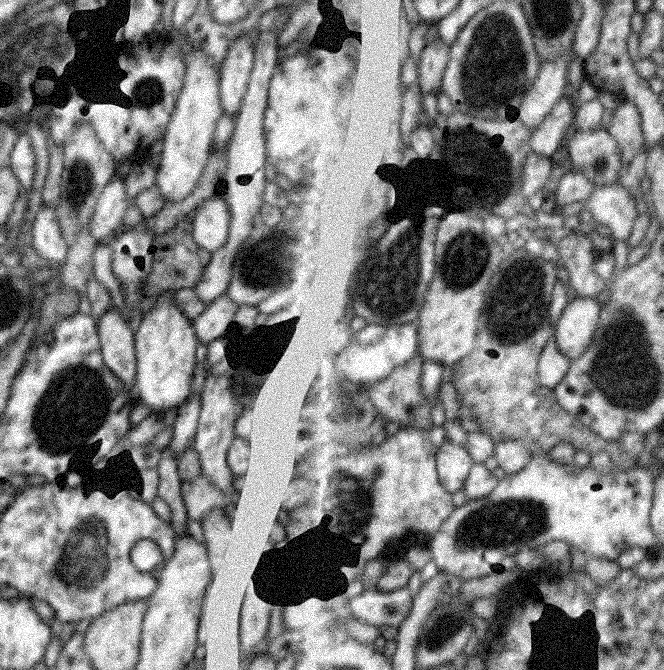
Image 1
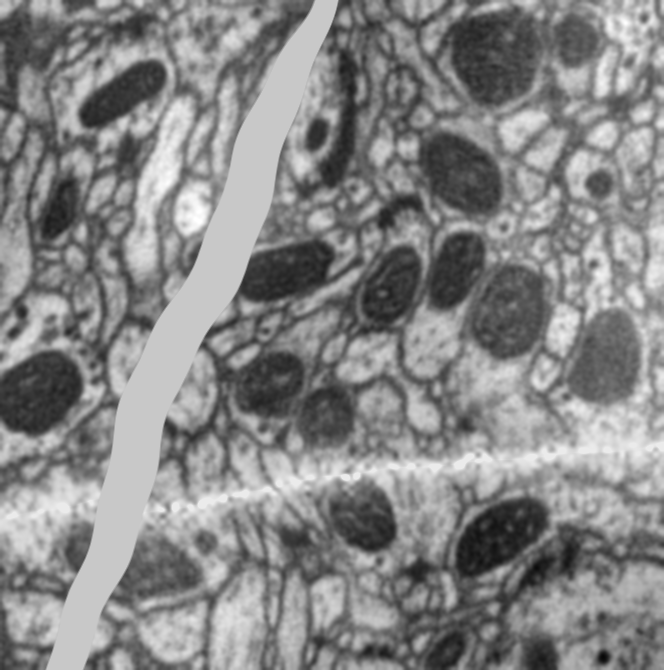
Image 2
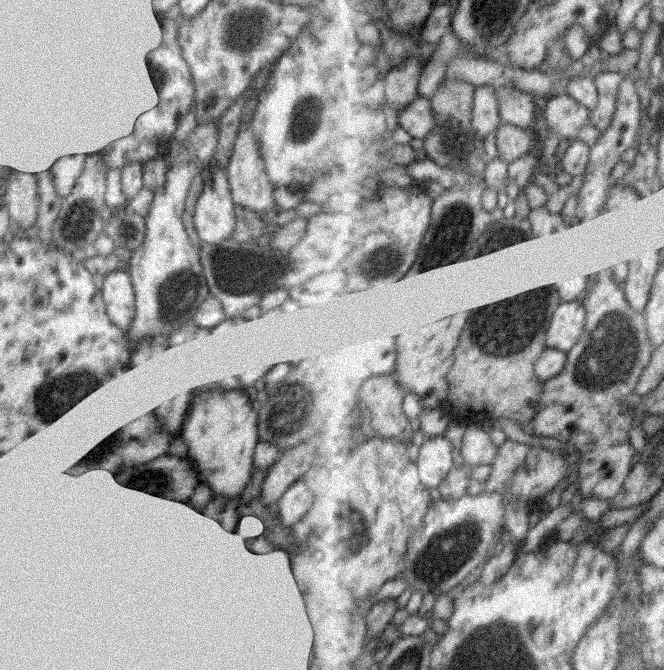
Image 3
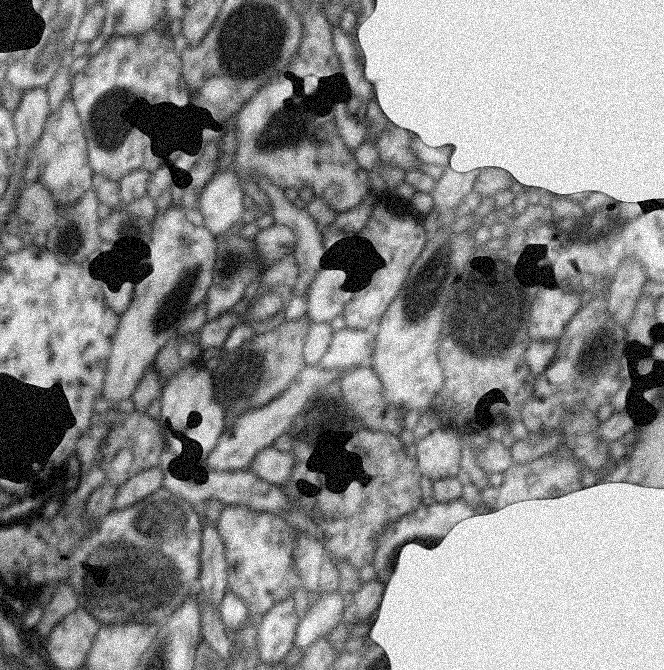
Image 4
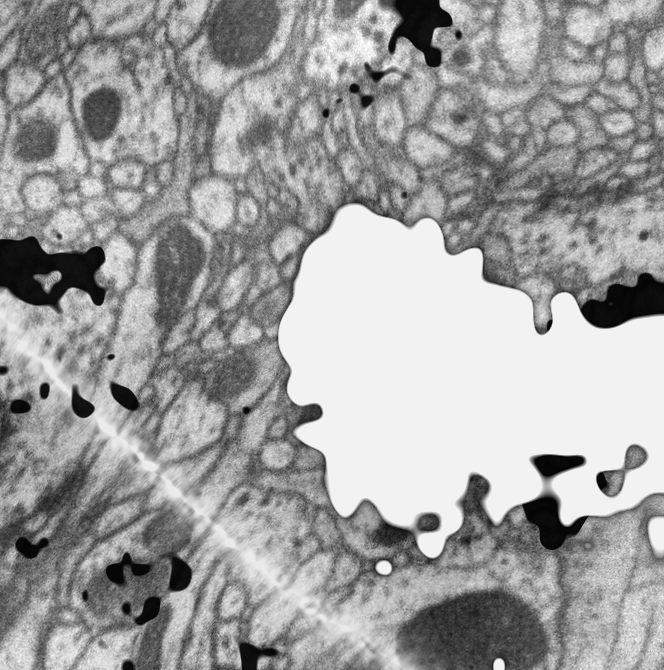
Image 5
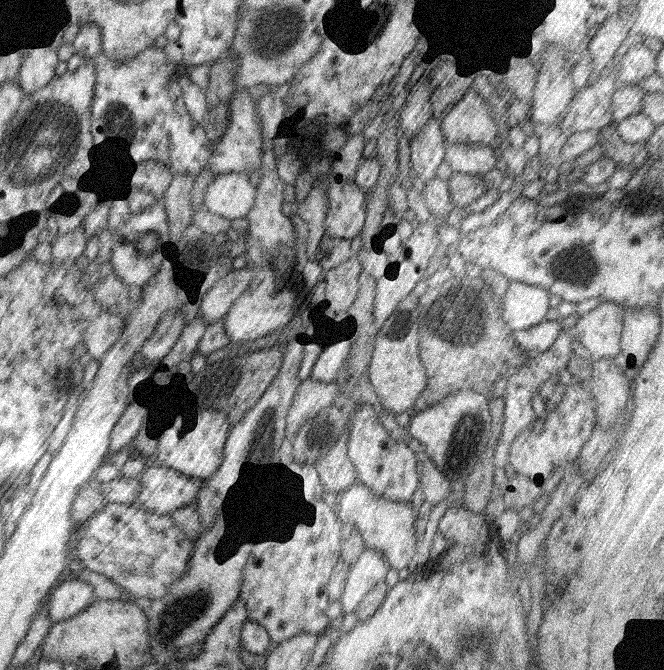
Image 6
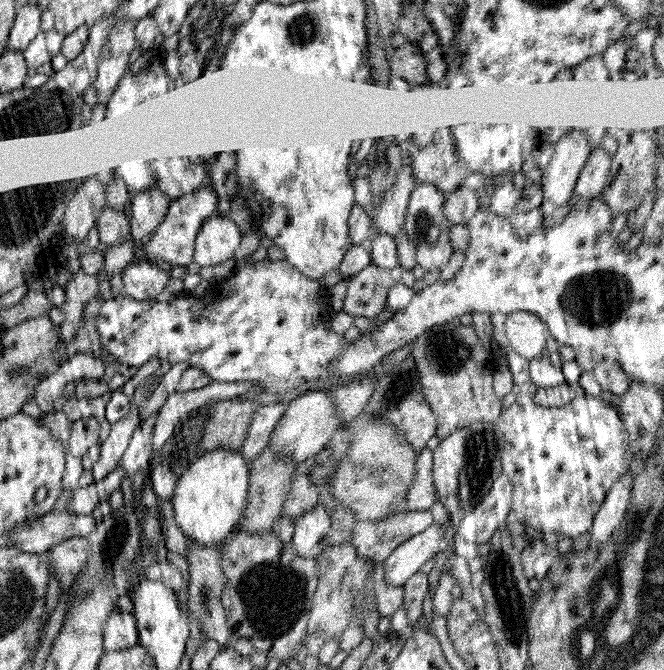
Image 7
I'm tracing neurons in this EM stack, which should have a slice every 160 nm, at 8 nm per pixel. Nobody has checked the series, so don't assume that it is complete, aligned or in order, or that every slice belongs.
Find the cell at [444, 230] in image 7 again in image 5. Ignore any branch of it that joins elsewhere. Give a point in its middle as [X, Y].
[390, 119]

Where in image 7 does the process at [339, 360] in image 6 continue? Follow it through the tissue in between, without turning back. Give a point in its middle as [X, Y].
[311, 419]

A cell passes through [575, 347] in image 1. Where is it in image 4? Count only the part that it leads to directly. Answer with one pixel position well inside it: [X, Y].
[555, 307]

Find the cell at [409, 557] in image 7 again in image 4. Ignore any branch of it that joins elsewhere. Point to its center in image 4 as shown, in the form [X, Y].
[327, 614]

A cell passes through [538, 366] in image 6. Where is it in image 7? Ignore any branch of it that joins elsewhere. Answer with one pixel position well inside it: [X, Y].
[480, 526]

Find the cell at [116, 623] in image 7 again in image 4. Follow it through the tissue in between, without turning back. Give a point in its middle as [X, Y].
[68, 645]

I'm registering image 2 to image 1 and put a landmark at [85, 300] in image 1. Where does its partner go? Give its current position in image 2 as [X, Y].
[64, 286]

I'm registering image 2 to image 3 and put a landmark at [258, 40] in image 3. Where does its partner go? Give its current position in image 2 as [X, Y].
[233, 39]

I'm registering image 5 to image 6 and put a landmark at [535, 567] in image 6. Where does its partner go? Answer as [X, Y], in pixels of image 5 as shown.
[536, 556]

